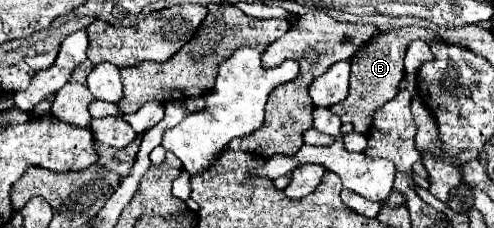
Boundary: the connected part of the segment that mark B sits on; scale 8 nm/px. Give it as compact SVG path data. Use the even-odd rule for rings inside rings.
M404 27L398 31L390 31L390 33L378 33L374 35L370 41L366 41L350 59L352 63L352 75L350 75L350 93L348 93L348 109L344 107L344 103L338 103L334 107L330 107L332 113L336 113L342 123L352 123L354 131L368 135L368 131L372 129L374 123L374 113L386 105L386 101L394 99L396 91L398 91L398 83L404 77L404 53L406 47L416 41L432 41L438 39L430 29L422 29L422 27Z

